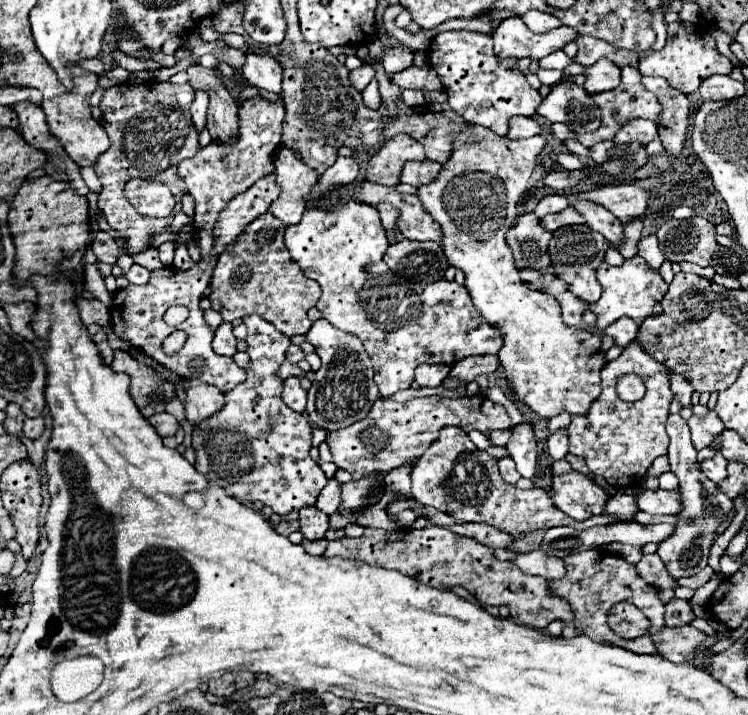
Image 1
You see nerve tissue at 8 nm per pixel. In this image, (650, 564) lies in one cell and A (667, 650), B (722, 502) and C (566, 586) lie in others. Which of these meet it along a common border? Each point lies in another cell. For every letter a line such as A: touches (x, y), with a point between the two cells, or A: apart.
A: apart
B: touches (665, 566)
C: touches (644, 578)

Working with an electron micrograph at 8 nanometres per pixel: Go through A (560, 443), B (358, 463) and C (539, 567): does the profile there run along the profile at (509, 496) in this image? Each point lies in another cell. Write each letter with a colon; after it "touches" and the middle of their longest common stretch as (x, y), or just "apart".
A: apart
B: touches (438, 437)
C: touches (523, 551)

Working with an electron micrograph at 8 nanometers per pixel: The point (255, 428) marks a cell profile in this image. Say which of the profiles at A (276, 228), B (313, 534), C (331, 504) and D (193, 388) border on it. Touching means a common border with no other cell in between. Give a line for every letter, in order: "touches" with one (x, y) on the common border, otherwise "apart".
A: touches (268, 322)
B: touches (304, 507)
C: touches (320, 492)
D: touches (214, 413)

